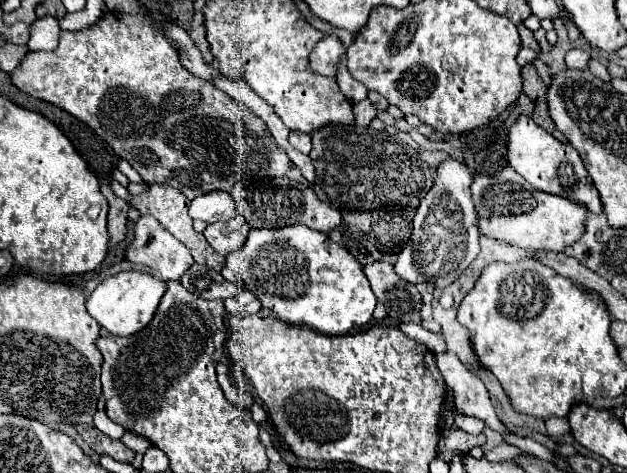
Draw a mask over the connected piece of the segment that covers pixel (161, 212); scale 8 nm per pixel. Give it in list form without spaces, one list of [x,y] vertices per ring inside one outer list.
[[[144,183],[144,187],[146,189],[140,195],[130,195],[128,197],[128,205],[132,205],[134,209],[138,209],[140,215],[152,215],[152,217],[156,217],[178,241],[182,241],[190,249],[190,253],[192,253],[192,257],[194,257],[196,263],[208,265],[210,269],[216,269],[216,271],[222,271],[224,263],[226,263],[226,257],[220,255],[220,253],[216,253],[208,245],[208,241],[204,239],[202,233],[196,233],[192,229],[192,219],[188,217],[188,205],[190,205],[190,201],[186,199],[186,195],[178,193],[178,189],[172,189],[170,185],[148,185],[148,183]]]

